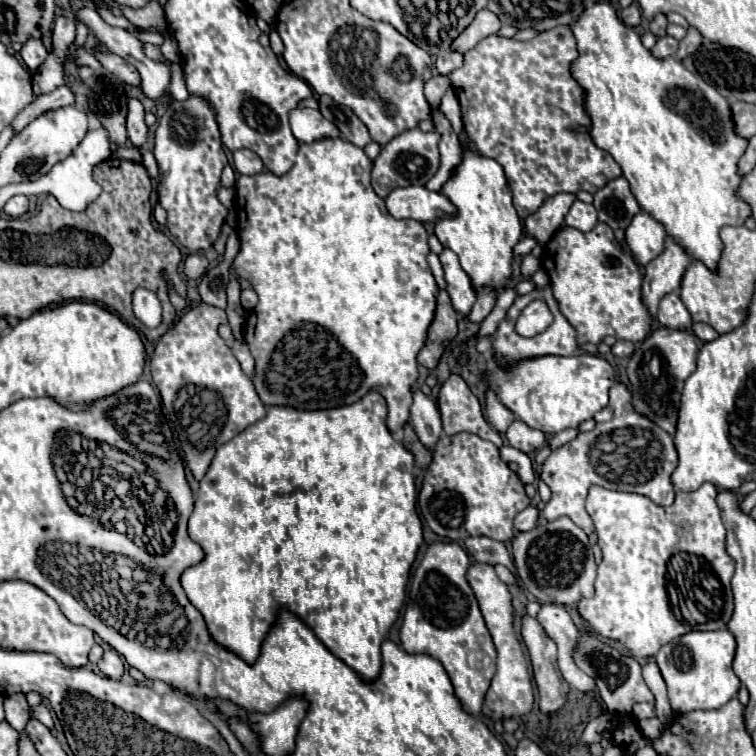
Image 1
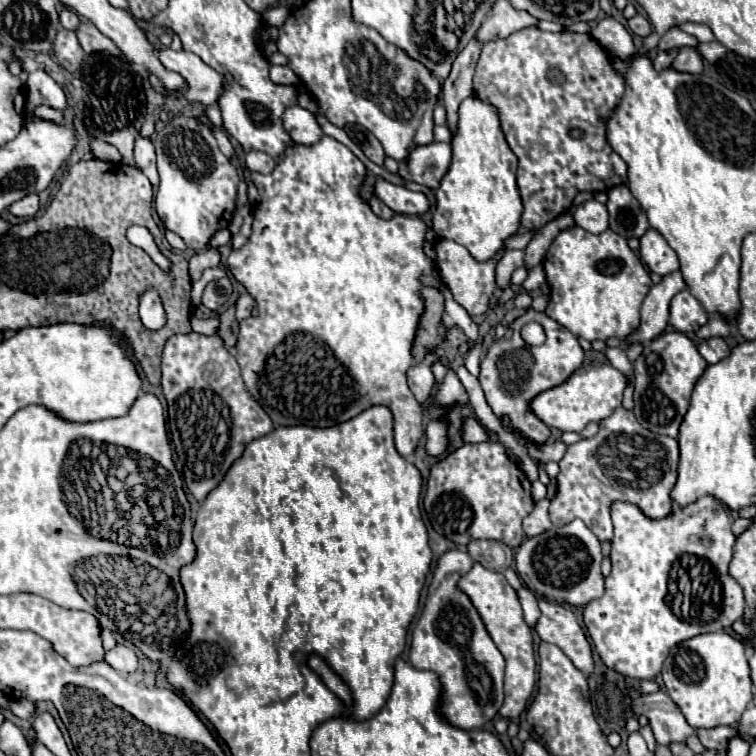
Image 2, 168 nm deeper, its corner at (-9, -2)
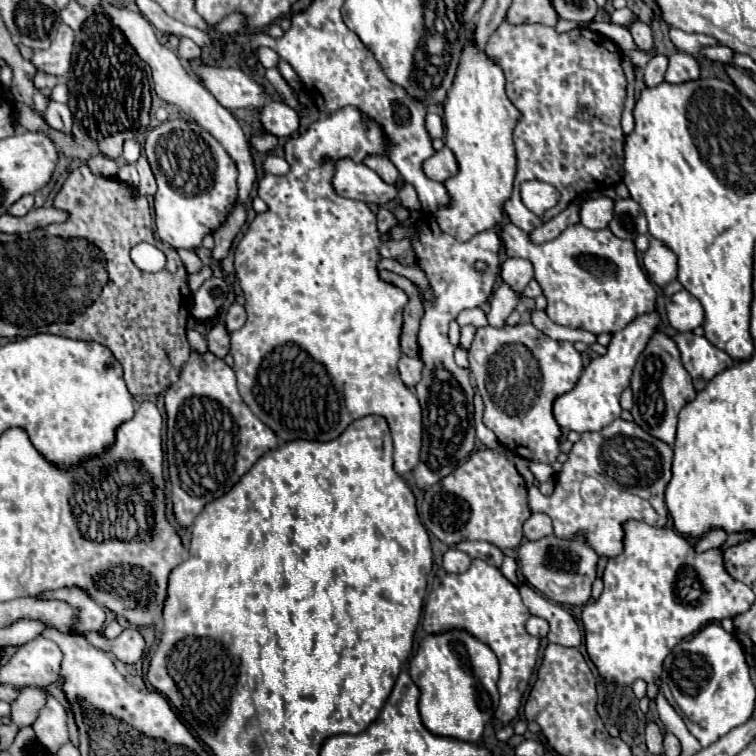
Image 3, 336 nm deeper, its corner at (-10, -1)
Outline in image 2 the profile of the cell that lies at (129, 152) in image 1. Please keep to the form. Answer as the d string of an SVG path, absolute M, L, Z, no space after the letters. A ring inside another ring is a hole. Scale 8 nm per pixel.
M89 140L89 146L91 146L91 152L97 160L103 160L103 162L119 162L121 160L119 152L101 140Z

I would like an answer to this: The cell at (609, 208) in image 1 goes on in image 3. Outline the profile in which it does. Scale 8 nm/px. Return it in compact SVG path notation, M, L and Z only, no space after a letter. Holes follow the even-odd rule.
M616 199L614 203L614 219L610 221L610 231L620 239L634 241L638 235L648 233L648 223L644 217L644 211L636 201L628 199Z

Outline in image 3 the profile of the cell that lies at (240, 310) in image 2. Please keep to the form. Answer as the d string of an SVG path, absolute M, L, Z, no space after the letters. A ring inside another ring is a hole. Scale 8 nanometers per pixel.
M232 303L230 309L228 309L228 313L226 313L226 321L224 321L226 327L228 327L228 331L240 329L244 325L244 321L246 321L246 309L244 309L244 305Z

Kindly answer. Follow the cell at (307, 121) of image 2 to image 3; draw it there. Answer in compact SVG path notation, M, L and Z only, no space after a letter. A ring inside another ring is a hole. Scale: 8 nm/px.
M270 101L260 111L260 121L266 131L276 137L290 137L300 131L300 117L286 103Z

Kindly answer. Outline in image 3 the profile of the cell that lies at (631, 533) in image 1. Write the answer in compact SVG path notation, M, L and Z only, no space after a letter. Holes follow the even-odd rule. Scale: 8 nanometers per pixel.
M624 521L624 551L612 557L604 569L604 591L592 605L582 609L584 643L588 657L606 681L618 685L632 685L636 679L647 683L647 697L650 701L658 695L658 677L662 673L664 657L686 637L698 633L710 623L720 623L726 617L736 617L750 609L754 601L752 589L732 579L724 569L722 549L696 551L696 541L676 533L674 529L650 527L642 521Z

